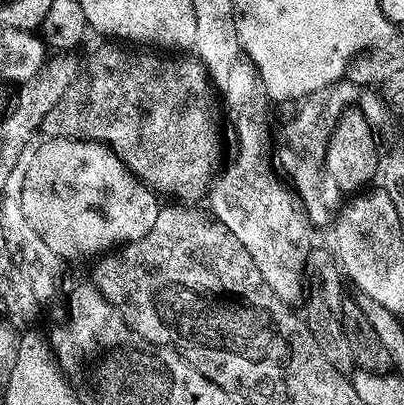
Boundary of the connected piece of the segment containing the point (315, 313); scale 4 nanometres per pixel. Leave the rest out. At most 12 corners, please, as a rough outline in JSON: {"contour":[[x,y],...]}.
{"contour":[[310,248],[303,320],[340,373],[355,362],[343,303],[343,270],[330,250]]}

